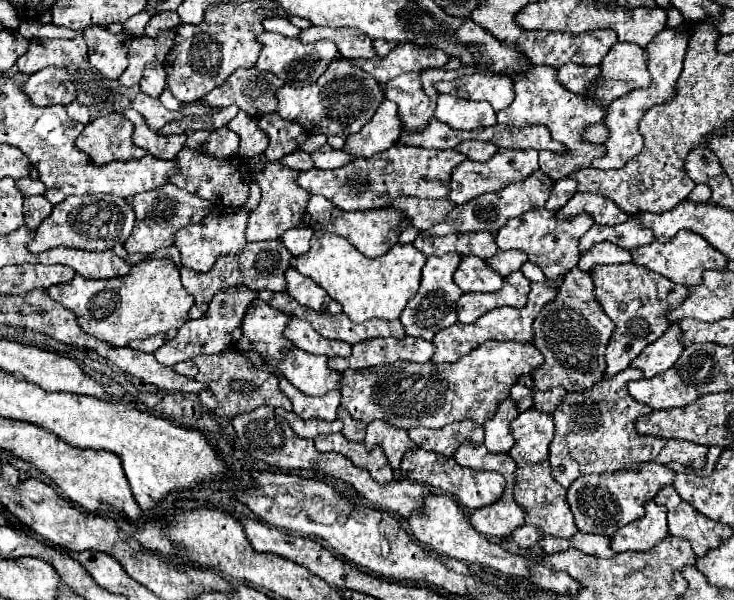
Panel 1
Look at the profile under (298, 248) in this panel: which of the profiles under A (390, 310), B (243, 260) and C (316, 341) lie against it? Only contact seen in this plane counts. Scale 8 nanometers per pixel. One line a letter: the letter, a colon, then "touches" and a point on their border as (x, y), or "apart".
A: touches (308, 246)
B: touches (287, 248)
C: apart

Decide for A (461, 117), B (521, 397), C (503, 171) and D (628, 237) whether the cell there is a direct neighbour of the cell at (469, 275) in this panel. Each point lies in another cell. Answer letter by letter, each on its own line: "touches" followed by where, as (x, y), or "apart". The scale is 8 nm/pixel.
A: apart
B: apart
C: apart
D: apart

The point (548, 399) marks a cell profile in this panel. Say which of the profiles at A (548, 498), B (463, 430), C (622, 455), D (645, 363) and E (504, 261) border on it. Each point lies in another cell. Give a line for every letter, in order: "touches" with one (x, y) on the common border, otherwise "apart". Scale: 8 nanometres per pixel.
A: touches (540, 411)
B: apart
C: touches (559, 402)
D: apart
E: apart

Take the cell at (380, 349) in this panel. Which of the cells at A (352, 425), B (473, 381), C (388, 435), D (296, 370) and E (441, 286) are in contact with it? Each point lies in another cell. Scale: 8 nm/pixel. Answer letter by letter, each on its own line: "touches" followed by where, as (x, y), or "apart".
A: apart
B: touches (386, 363)
C: apart
D: touches (330, 367)
E: touches (419, 337)

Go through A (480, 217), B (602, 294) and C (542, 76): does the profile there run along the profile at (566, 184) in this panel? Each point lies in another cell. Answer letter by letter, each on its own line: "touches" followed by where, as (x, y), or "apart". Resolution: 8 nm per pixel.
A: touches (550, 195)
B: apart
C: touches (561, 178)

